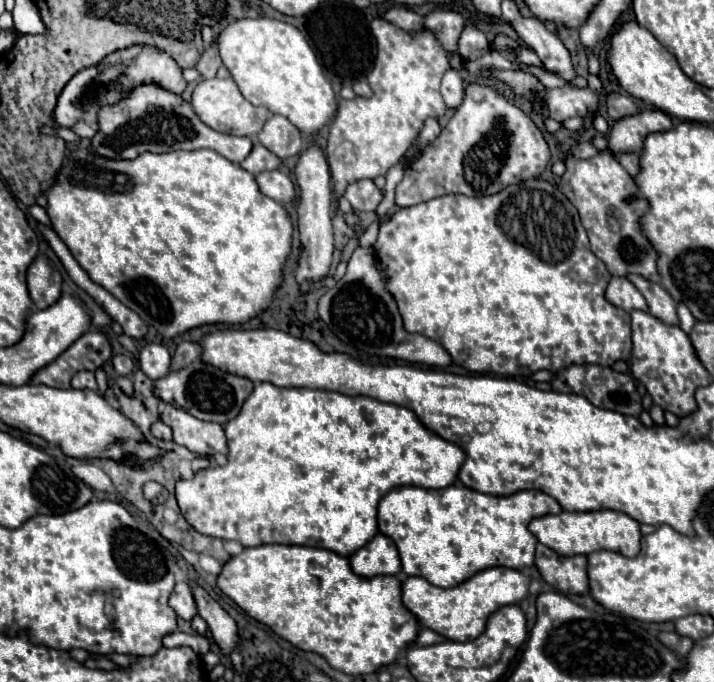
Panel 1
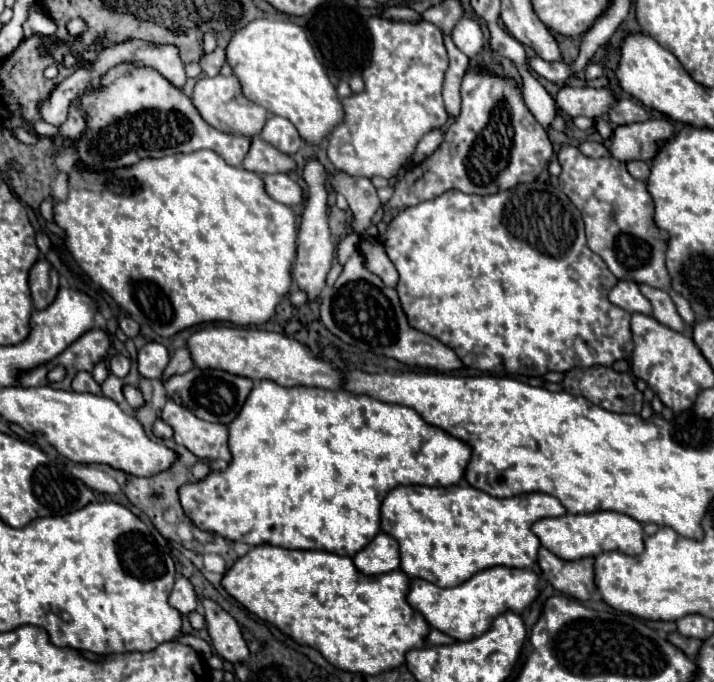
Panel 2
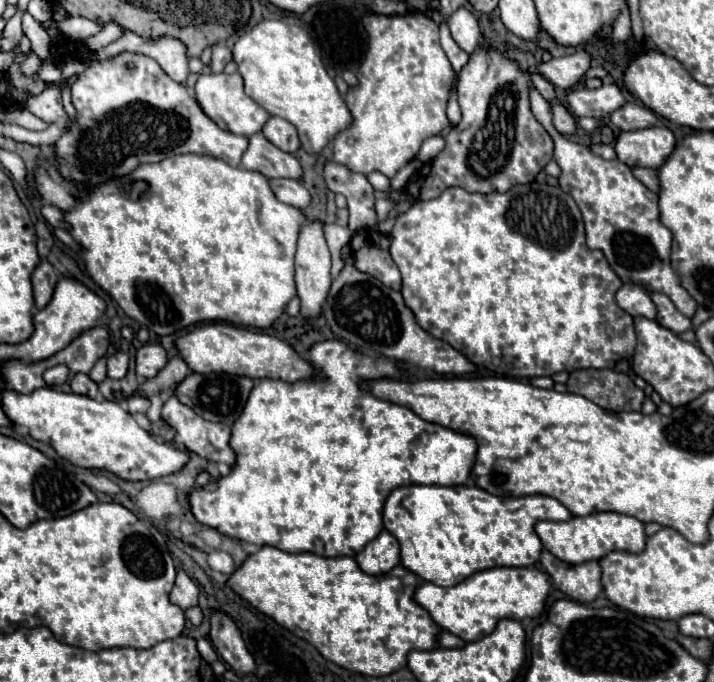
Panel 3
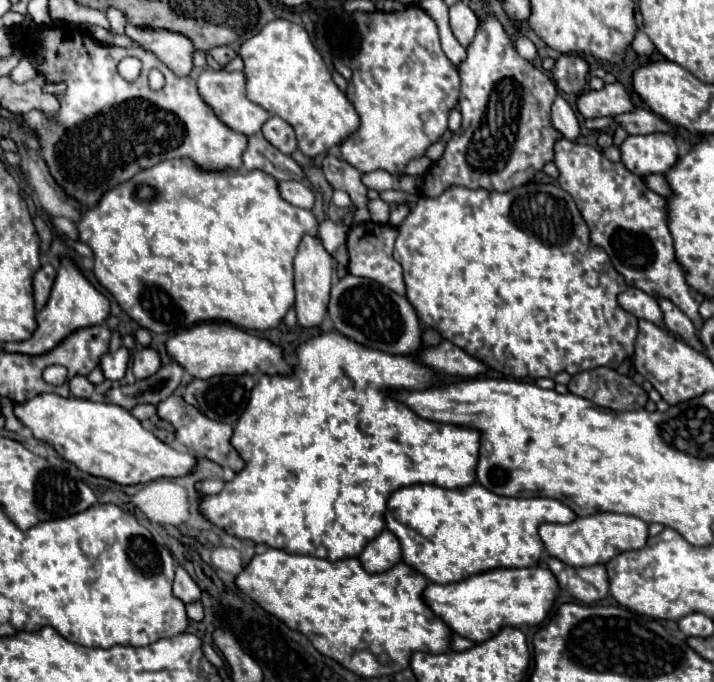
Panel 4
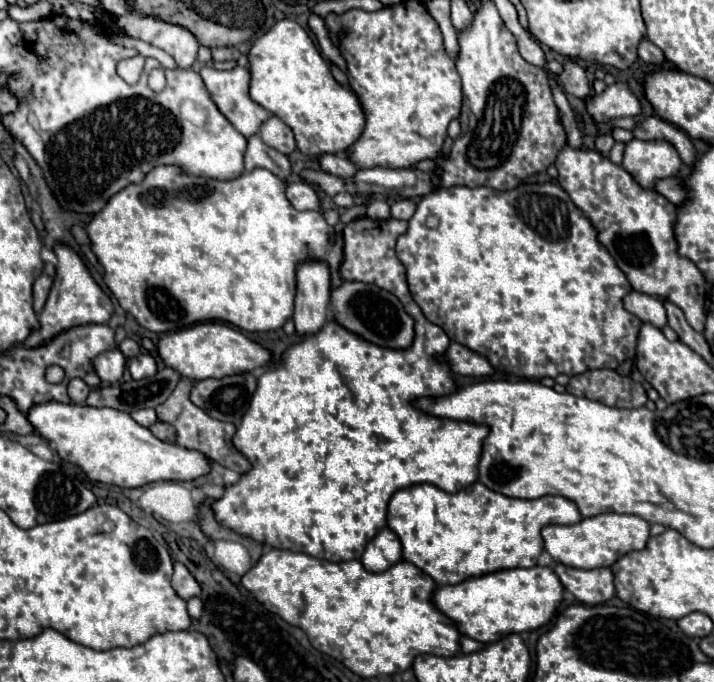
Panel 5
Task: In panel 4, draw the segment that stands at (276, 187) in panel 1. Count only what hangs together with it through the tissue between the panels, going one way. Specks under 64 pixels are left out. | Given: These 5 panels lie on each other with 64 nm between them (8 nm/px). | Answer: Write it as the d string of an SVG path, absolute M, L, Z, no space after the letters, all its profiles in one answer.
M288 180L288 182L280 182L280 194L286 202L298 206L298 208L306 208L306 210L312 210L314 206L314 194L308 186L304 186L302 182L296 182L296 180Z

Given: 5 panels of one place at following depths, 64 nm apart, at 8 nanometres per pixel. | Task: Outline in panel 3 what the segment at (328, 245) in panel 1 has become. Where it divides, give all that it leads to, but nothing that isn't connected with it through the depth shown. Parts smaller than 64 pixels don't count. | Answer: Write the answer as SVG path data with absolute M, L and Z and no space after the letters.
M304 224L298 238L296 252L296 290L300 298L300 316L302 318L318 318L322 316L322 306L330 288L330 250L326 246L322 224Z

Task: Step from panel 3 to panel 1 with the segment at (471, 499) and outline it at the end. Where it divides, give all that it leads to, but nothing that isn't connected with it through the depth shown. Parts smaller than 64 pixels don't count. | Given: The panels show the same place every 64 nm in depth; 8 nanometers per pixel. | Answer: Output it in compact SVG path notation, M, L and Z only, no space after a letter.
M460 484L440 490L400 486L382 498L378 506L378 528L396 542L406 576L422 576L434 586L452 588L484 568L530 568L538 540L528 530L528 524L534 518L556 512L562 512L562 506L540 490L490 496Z

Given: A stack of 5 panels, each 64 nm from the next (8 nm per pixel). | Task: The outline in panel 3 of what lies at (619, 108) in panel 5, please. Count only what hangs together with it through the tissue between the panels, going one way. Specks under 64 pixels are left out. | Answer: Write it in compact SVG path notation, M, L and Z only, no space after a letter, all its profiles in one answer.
M608 84L596 90L578 86L568 92L570 112L574 116L592 116L592 118L608 118L620 104L626 104L622 90L616 84Z

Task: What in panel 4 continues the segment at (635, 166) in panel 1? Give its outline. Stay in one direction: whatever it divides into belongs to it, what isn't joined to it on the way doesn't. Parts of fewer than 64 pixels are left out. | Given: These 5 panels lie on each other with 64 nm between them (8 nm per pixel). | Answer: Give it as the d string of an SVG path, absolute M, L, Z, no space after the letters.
M660 174L648 176L648 178L646 178L646 186L652 188L656 194L660 194L660 196L664 196L664 198L670 198L670 196L672 196L672 188L670 188L668 180L666 180L664 176L660 176Z

